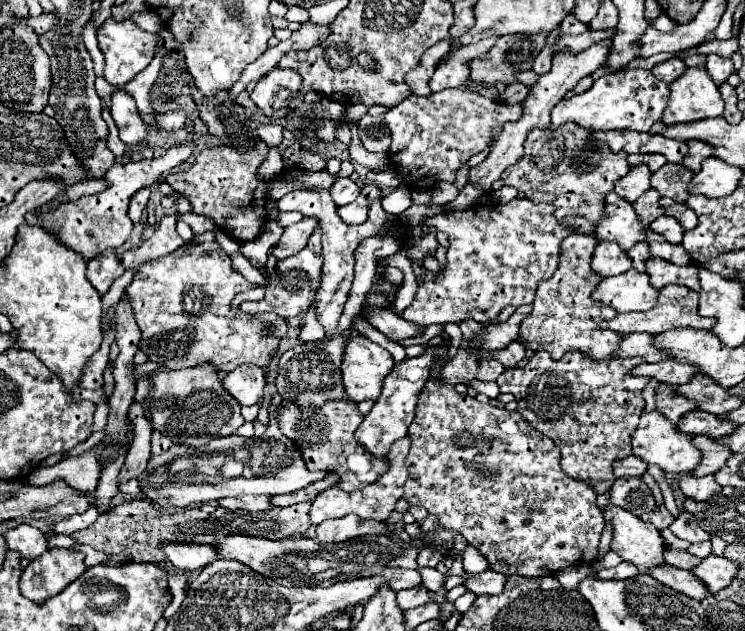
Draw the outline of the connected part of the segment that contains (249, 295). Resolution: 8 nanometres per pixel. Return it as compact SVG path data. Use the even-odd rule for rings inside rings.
M267 282L261 284L258 288L250 289L246 292L242 292L235 296L234 300L232 301L231 306L233 308L238 308L240 303L243 301L252 301L252 300L260 300L264 297L265 290L267 287Z

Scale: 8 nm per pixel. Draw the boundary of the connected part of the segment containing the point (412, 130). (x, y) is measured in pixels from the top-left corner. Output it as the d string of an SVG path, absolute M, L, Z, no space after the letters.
M448 88L442 92L434 92L430 96L414 96L412 94L398 106L386 108L386 112L380 118L390 128L390 136L392 136L390 158L394 160L396 172L402 176L404 184L408 188L430 188L442 180L454 182L454 172L460 168L460 164L466 162L470 156L482 152L486 148L486 144L490 142L490 128L504 124L508 120L518 120L520 114L522 114L522 104L510 106L504 102L492 102L470 90Z

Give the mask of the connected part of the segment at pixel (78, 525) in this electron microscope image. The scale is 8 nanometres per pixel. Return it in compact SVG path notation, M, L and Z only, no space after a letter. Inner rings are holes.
M90 506L90 508L88 508L86 512L82 512L82 514L74 514L74 516L68 516L68 518L64 518L64 520L60 520L60 522L52 528L52 532L70 536L72 532L82 530L82 528L88 528L90 524L94 524L96 518L98 518L98 514L100 514L100 512L98 512L94 506Z

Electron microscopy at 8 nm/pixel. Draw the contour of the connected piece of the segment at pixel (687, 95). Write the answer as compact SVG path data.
M704 66L688 68L678 80L670 84L670 100L662 122L666 126L716 118L724 112L724 100L718 86L708 76Z

